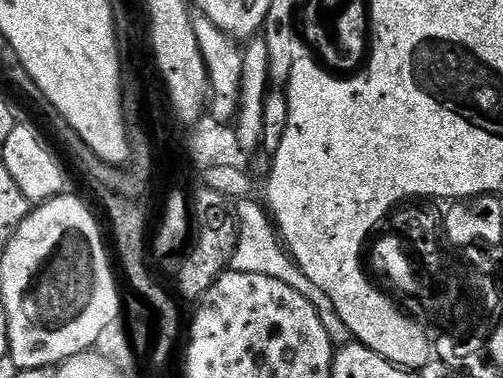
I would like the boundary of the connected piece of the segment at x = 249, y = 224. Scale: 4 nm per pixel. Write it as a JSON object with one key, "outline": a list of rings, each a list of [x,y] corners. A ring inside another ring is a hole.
{"outline":[[[240,198],[235,205],[236,221],[239,223],[238,241],[234,251],[231,253],[229,263],[230,270],[245,271],[247,274],[269,275],[270,278],[278,279],[281,283],[286,283],[299,291],[301,295],[313,303],[314,309],[321,318],[321,323],[328,332],[330,341],[337,349],[343,348],[352,342],[352,335],[349,327],[345,326],[345,321],[337,312],[333,299],[318,287],[317,283],[312,283],[309,277],[299,269],[299,266],[292,260],[290,254],[282,244],[278,235],[278,230],[268,213],[268,210],[254,198]]]}

